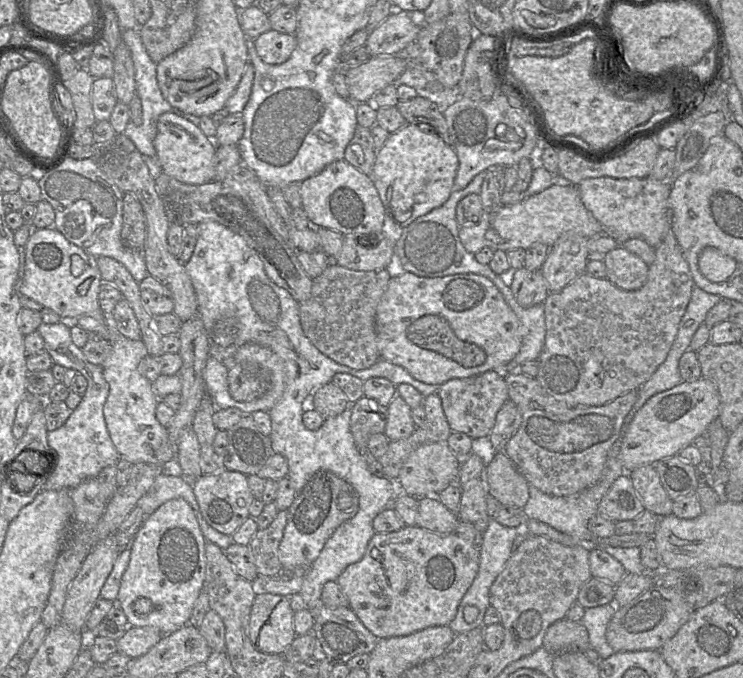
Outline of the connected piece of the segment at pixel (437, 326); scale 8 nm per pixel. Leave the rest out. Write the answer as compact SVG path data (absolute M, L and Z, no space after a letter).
M411 272L393 276L381 297L376 312L377 344L381 359L405 368L413 378L430 385L440 386L450 379L466 378L489 370L502 370L519 352L522 344L522 324L505 302L502 293L487 277L476 273L461 273L437 278L421 277Z

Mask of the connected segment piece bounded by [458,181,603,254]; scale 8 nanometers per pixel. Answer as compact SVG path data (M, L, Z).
M560 181L521 202L483 209L479 221L472 226L459 227L458 235L464 248L476 254L484 247L489 247L493 251L518 248L526 250L536 242L551 247L567 232L590 238L602 234L603 228L585 208L577 186L568 181Z

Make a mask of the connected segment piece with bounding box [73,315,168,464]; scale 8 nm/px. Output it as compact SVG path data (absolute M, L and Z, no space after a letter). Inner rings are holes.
M112 315L111 325L103 320L90 316L80 316L73 322L87 332L94 332L107 339L111 344L111 352L102 364L105 380L109 385L109 393L104 404L103 414L110 438L120 455L132 464L157 462L156 451L167 442L167 429L156 418L156 407L160 400L152 383L139 372L140 361L148 354L143 341L130 340L116 328Z

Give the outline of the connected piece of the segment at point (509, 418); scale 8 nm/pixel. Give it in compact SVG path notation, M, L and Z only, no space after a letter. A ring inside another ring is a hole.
M508 399L497 413L495 424L489 434L490 441L496 451L505 449L521 422L522 416L517 405Z

